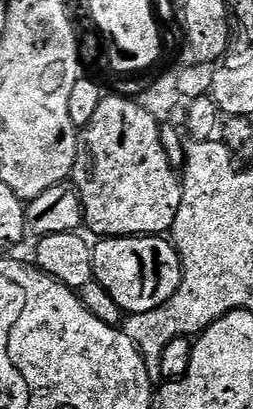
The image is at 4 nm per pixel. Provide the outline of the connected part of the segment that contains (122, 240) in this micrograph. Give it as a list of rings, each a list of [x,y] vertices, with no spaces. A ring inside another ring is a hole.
[[[118,235],[115,239],[103,237],[94,244],[91,256],[95,270],[94,282],[105,285],[109,297],[113,297],[113,301],[117,301],[127,315],[149,313],[149,309],[165,305],[165,301],[177,293],[183,280],[183,266],[175,252],[175,244],[157,235]]]

